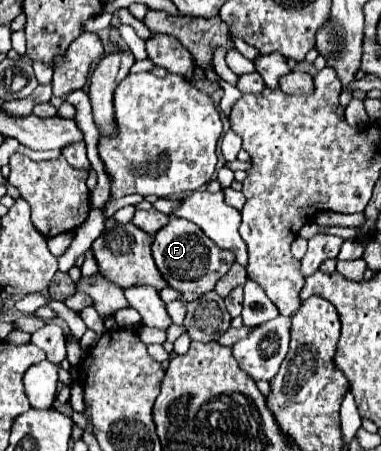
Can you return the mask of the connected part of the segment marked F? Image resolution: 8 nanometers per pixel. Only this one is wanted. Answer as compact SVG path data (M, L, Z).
M171 218L169 224L155 234L153 260L165 282L181 294L181 300L193 302L215 288L215 284L227 274L227 270L235 262L235 254L231 254L231 250L215 246L193 222Z

